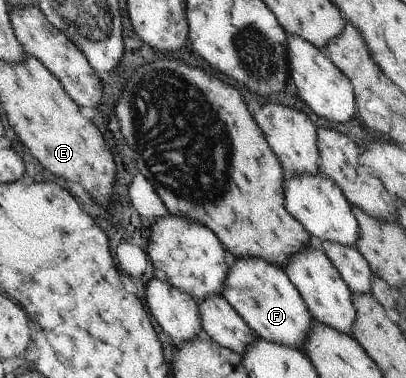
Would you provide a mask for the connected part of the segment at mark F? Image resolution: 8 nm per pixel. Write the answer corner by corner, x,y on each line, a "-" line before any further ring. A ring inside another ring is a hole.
251,256
227,261
226,278
220,291
222,298
240,315
255,336
287,347
302,347
312,317
299,292
285,275
284,268

